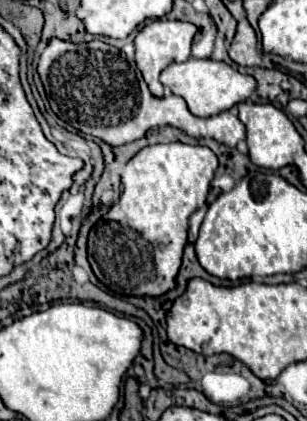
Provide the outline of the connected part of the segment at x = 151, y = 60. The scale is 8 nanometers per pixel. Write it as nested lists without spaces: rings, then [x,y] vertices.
[[[155,19],[137,33],[135,63],[137,63],[139,71],[143,73],[143,79],[155,97],[163,97],[163,85],[159,81],[159,73],[173,61],[187,61],[191,57],[191,43],[193,43],[195,33],[197,33],[197,27],[193,23],[169,21],[169,19]]]

